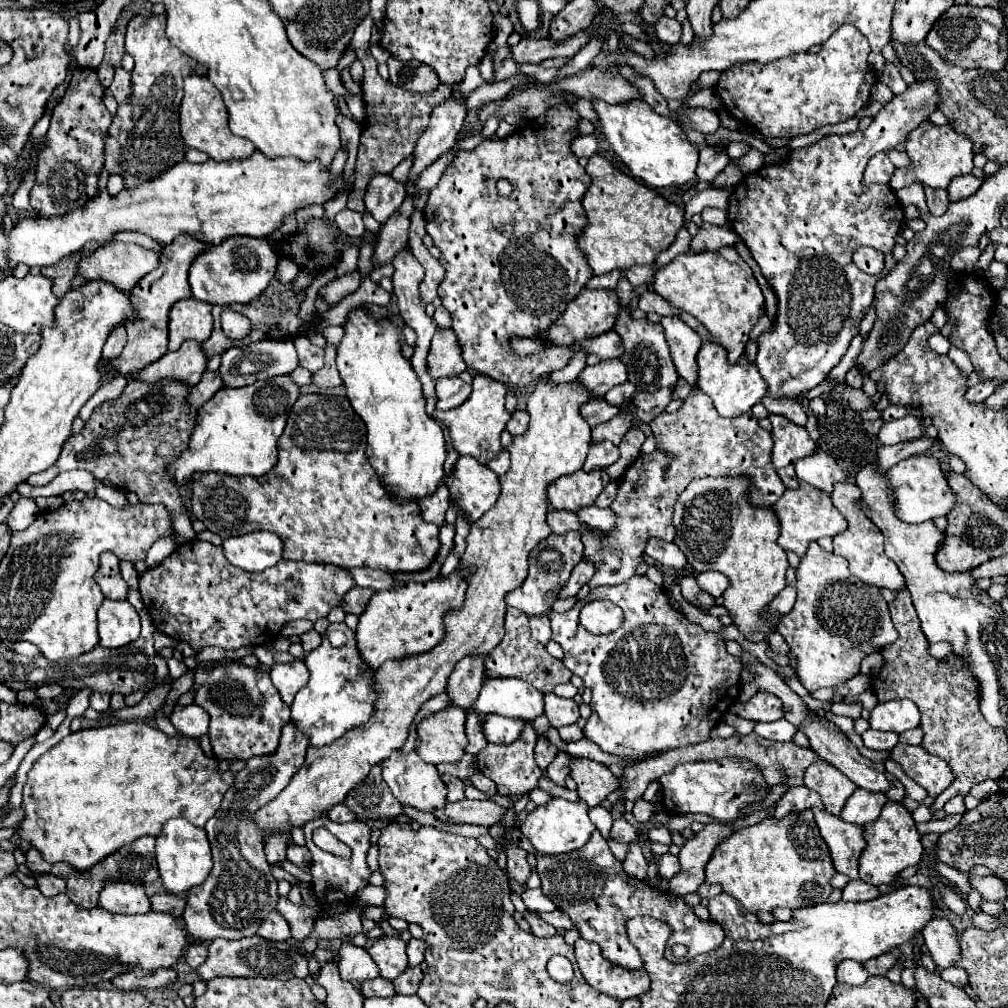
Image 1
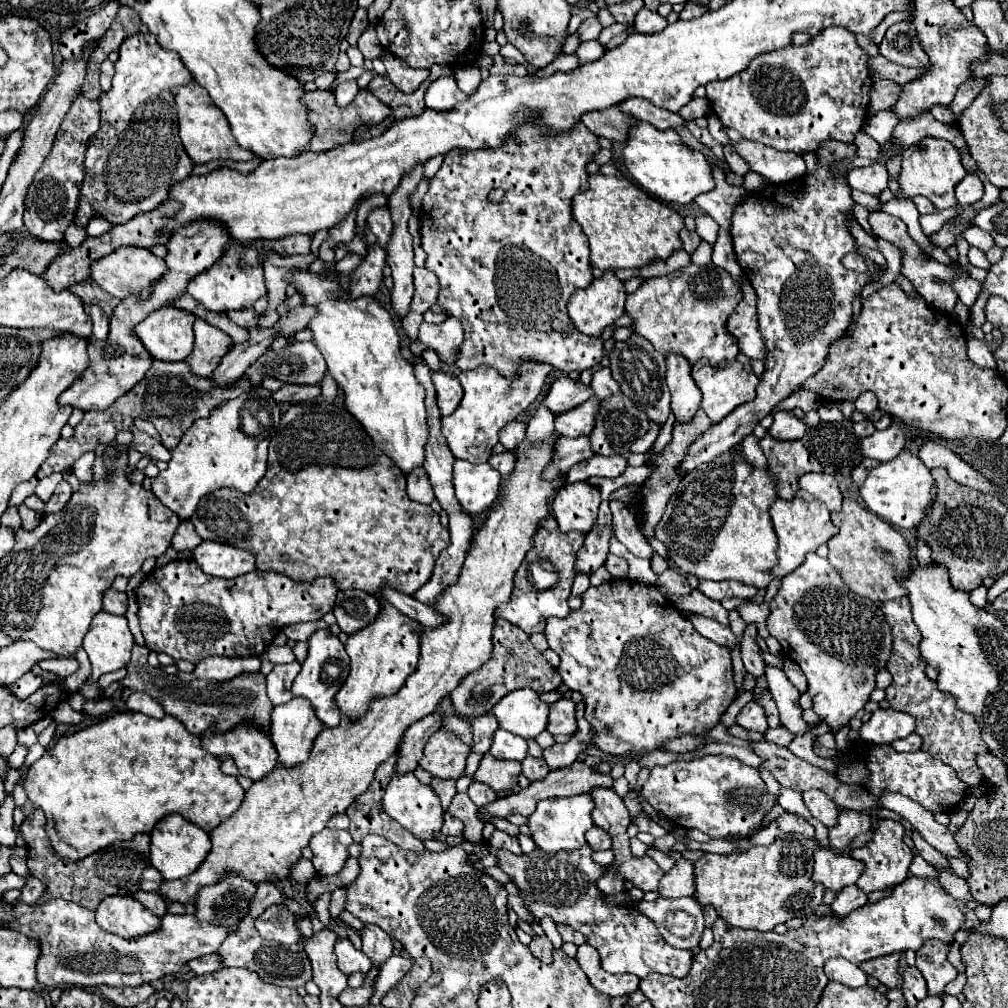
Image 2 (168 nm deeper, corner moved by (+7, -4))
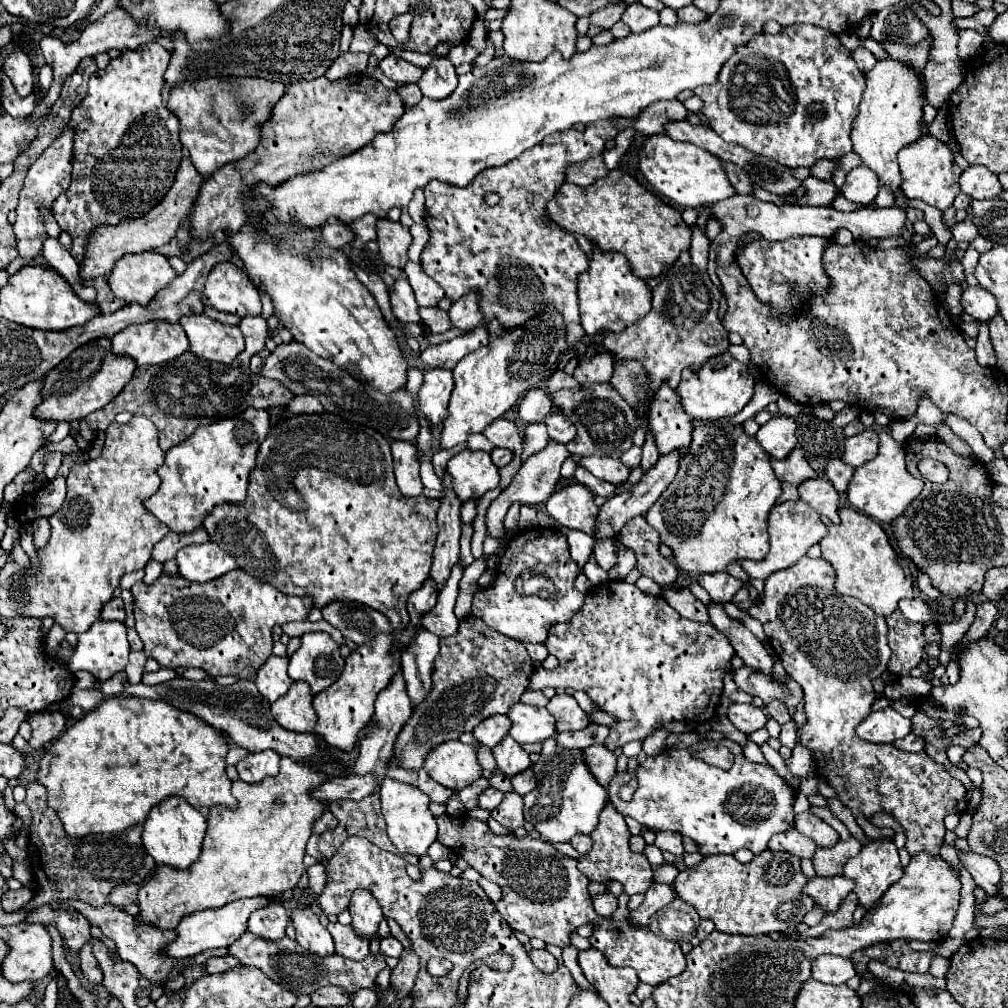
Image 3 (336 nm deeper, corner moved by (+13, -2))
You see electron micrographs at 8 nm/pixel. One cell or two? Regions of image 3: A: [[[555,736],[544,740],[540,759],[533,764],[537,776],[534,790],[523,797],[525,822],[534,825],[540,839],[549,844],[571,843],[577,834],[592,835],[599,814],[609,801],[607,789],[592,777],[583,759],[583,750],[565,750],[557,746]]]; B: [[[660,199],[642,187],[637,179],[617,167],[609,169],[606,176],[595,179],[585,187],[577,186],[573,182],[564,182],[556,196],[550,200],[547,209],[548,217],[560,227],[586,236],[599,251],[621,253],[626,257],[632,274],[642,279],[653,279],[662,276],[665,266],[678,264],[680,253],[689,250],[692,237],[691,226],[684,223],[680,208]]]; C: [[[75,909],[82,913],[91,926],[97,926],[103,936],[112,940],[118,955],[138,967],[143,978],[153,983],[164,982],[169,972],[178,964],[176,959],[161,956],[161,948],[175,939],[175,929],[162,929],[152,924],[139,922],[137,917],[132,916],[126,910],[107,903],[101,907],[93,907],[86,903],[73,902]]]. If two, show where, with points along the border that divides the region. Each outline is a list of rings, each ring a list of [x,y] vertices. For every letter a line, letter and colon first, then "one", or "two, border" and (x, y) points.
A: one
B: one
C: one

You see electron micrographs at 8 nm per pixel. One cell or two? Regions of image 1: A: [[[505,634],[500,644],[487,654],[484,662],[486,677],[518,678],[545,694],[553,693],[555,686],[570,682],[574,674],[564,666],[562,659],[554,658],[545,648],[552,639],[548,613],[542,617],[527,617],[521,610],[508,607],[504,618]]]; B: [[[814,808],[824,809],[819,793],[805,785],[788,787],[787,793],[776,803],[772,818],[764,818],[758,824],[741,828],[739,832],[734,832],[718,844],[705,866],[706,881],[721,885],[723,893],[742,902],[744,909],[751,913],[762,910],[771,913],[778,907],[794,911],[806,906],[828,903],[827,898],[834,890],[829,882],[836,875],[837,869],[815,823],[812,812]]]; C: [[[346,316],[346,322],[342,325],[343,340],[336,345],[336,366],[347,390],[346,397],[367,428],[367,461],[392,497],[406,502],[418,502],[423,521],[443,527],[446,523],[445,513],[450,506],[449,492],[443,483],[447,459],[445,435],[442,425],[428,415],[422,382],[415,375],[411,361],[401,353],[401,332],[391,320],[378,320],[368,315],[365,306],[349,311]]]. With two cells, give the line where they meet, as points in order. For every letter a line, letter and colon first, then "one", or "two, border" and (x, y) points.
A: two, border (528, 617), (530, 635), (544, 645)
B: two, border (811, 809), (802, 809), (790, 812), (782, 817), (773, 817)
C: two, border (442, 483), (433, 493), (423, 497), (418, 503)

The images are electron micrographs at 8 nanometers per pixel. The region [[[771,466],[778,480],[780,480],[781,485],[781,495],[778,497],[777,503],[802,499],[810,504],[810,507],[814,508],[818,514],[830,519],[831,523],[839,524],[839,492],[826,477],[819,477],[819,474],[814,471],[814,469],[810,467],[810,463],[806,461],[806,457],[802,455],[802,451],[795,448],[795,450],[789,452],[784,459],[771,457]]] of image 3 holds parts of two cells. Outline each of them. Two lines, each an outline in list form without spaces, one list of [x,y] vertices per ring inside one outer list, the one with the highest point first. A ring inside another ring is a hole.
[[[797,448],[789,452],[784,459],[771,457],[771,466],[781,485],[781,495],[777,503],[799,499],[798,484],[809,478],[819,477],[806,461],[806,457],[802,455],[802,451]]]
[[[826,477],[809,478],[798,484],[799,499],[804,500],[818,514],[839,524],[839,492]]]

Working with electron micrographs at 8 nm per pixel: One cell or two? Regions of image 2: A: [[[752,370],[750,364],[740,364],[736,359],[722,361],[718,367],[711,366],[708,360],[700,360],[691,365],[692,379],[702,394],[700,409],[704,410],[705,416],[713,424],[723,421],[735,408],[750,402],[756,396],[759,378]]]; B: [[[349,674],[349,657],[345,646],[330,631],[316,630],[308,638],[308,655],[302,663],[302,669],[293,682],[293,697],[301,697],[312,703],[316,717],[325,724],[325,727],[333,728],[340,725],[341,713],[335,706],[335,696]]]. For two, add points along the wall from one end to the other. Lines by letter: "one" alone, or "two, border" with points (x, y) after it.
A: one
B: one

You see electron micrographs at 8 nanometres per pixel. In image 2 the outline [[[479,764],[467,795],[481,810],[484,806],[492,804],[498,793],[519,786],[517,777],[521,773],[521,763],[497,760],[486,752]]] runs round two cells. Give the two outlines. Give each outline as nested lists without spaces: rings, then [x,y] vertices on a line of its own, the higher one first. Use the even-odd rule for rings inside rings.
[[[486,752],[479,764],[480,766],[472,778],[487,784],[496,793],[512,790],[519,786],[517,777],[521,773],[520,762],[497,760]]]
[[[473,779],[473,782],[470,784],[467,795],[480,810],[481,808],[484,808],[484,806],[492,804],[498,797],[498,793],[496,793],[493,788],[490,788],[487,784],[480,783],[475,779]]]

